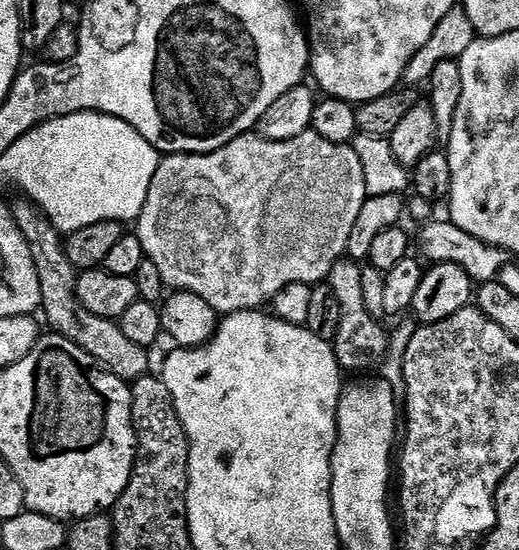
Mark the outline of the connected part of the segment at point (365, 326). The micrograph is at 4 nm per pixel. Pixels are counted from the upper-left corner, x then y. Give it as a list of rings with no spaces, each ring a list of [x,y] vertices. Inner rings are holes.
[[[349,259],[336,262],[332,267],[328,283],[332,291],[336,291],[336,299],[340,299],[342,314],[340,315],[340,331],[336,331],[333,339],[334,354],[338,365],[350,375],[362,375],[373,367],[381,366],[385,361],[390,347],[390,336],[388,329],[382,326],[383,322],[373,317],[364,307],[364,295],[360,284],[360,275],[363,266],[359,262]]]

